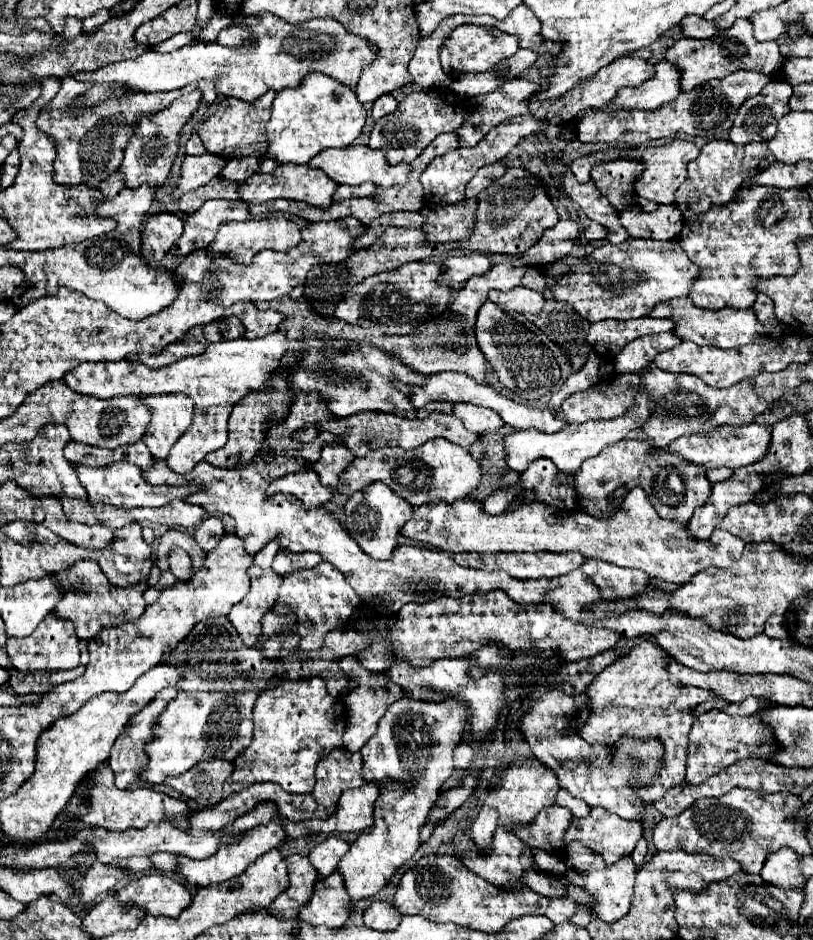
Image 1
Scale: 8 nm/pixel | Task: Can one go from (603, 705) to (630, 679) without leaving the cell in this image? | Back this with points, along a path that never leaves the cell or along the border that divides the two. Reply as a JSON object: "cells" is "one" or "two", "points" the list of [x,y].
{"cells":"one","points":[[608,694]]}

